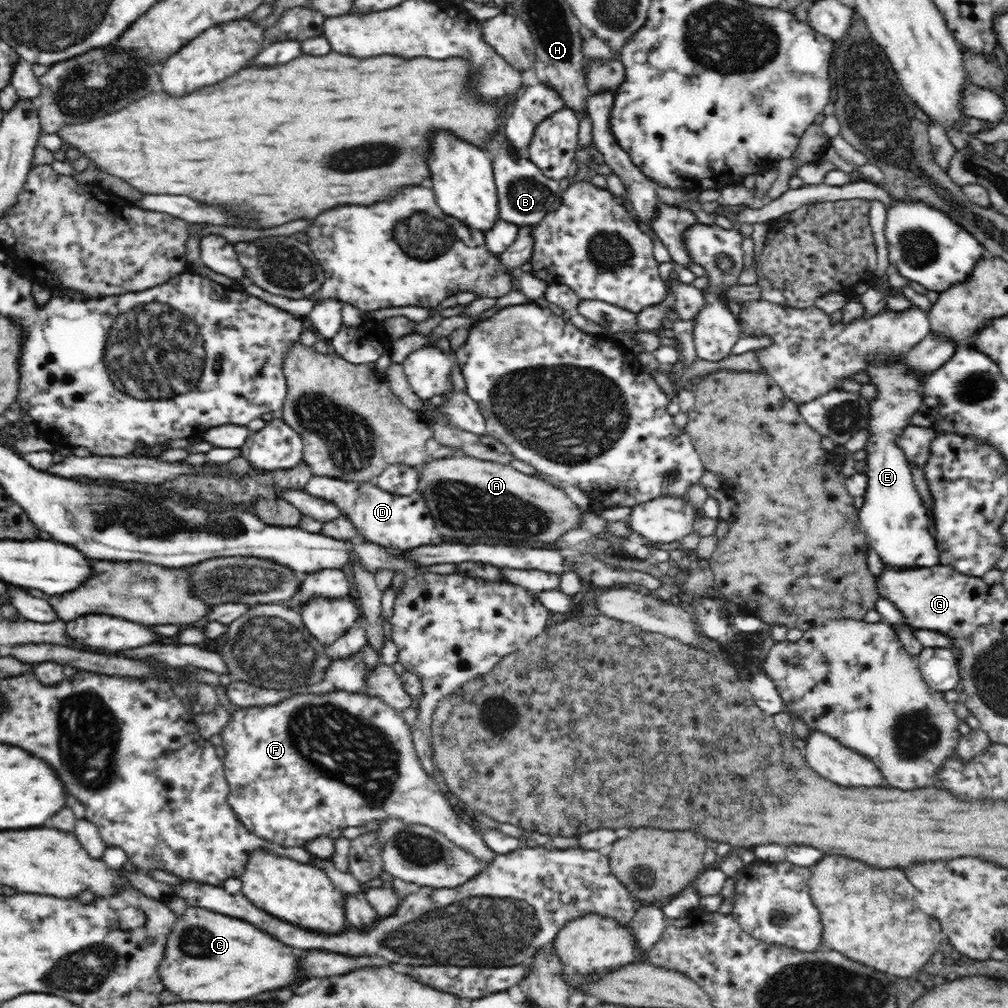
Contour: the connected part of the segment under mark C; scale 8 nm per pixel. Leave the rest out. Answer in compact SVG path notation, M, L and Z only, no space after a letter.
M188 907L172 927L160 976L166 990L194 1002L238 1002L264 992L290 988L296 992L306 980L298 978L298 956L256 926L214 914L207 908Z

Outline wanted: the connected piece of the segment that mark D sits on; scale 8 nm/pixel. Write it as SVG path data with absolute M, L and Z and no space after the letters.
M314 475L309 478L305 491L312 497L334 503L359 532L360 540L400 551L431 545L435 541L435 522L419 490L412 494L396 494L381 488L376 480L348 481Z

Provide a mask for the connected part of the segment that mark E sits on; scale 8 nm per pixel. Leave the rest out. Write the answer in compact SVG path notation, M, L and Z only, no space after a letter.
M901 357L896 361L887 361L886 364L872 364L867 369L869 377L868 384L876 388L876 395L868 400L868 424L866 430L868 439L864 446L866 451L866 472L867 478L864 504L860 508L859 524L864 530L869 548L874 548L886 568L902 572L904 569L928 569L939 565L939 550L936 549L935 539L928 531L928 514L924 508L924 502L914 487L912 471L907 461L905 452L897 444L898 435L905 427L914 425L911 418L916 413L921 413L924 407L923 386L925 385L926 374L916 374Z

